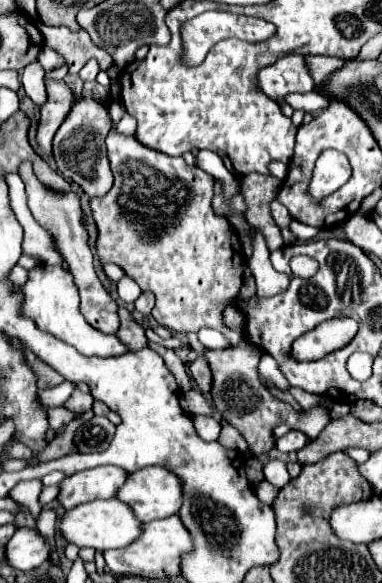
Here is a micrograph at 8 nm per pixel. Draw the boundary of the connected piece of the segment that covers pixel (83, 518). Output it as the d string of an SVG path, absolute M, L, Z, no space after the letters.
M117 498L111 500L93 500L87 504L79 504L59 518L59 532L61 536L79 548L95 548L95 550L109 550L109 548L123 548L131 544L141 534L141 522L135 520L131 508Z

